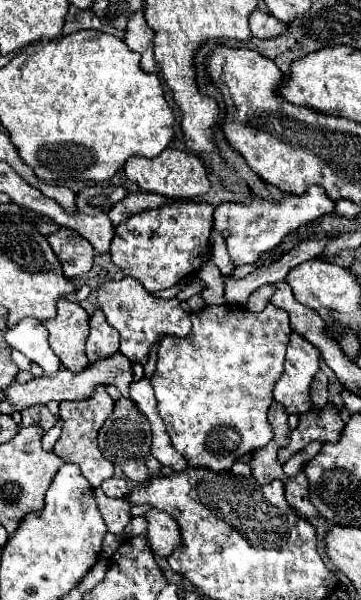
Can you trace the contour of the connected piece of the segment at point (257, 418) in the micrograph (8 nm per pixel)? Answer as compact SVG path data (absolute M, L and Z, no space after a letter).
M207 305L203 311L191 313L191 323L193 323L193 327L191 327L189 337L165 337L161 341L159 351L157 351L157 369L151 377L151 383L153 383L153 389L155 389L159 415L167 425L167 433L171 437L173 447L185 457L185 461L191 467L207 467L207 469L213 469L213 471L223 471L223 469L231 469L231 465L241 455L265 447L273 437L273 431L267 423L267 411L273 403L273 385L277 383L277 379L281 379L281 373L283 373L285 347L287 347L287 341L289 341L289 335L291 335L289 315L283 309L277 309L275 305L267 305L261 313L253 313L253 311L249 311L241 305Z

